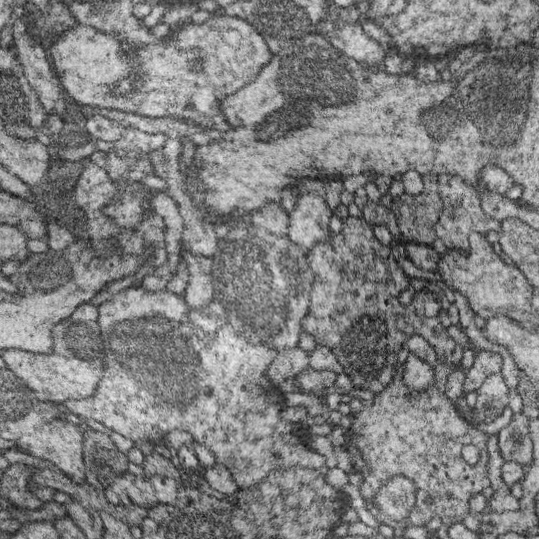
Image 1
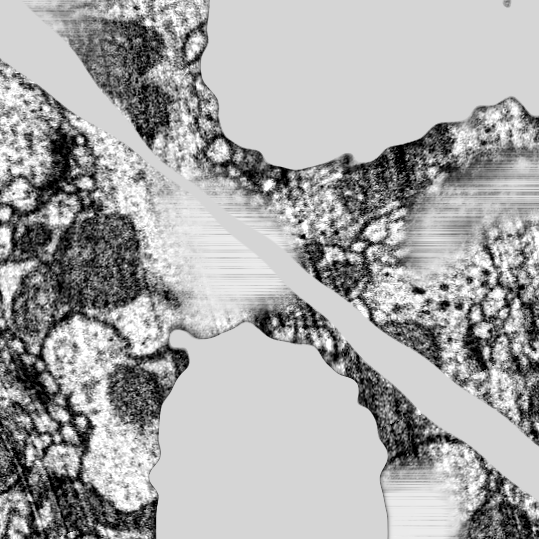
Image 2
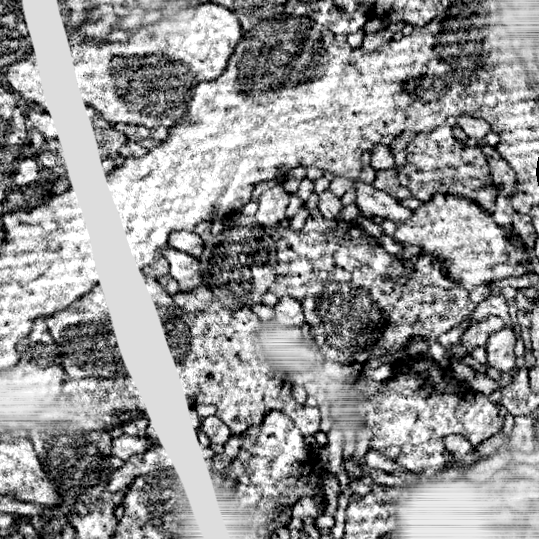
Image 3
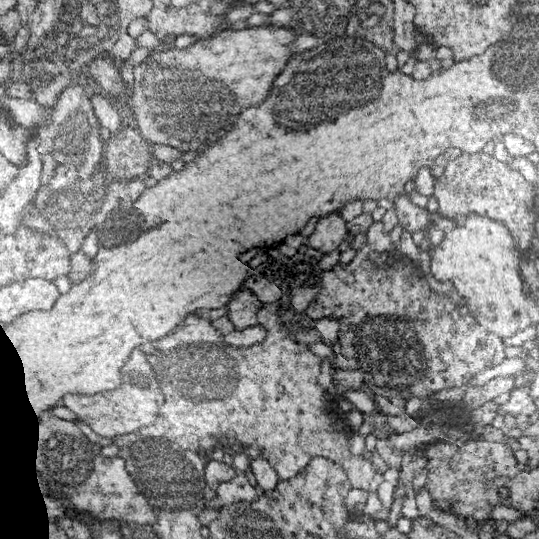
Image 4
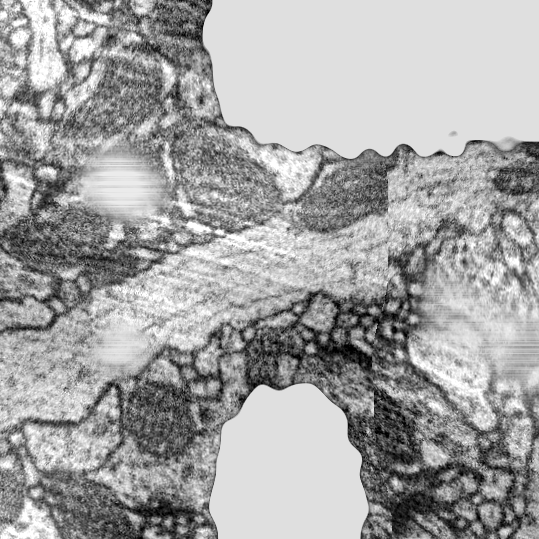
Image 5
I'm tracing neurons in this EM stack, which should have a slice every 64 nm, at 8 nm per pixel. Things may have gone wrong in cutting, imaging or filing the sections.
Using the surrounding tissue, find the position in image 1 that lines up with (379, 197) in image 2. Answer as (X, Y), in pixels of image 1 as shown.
(358, 359)

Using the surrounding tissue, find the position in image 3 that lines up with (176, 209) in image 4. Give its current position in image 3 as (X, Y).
(140, 185)

